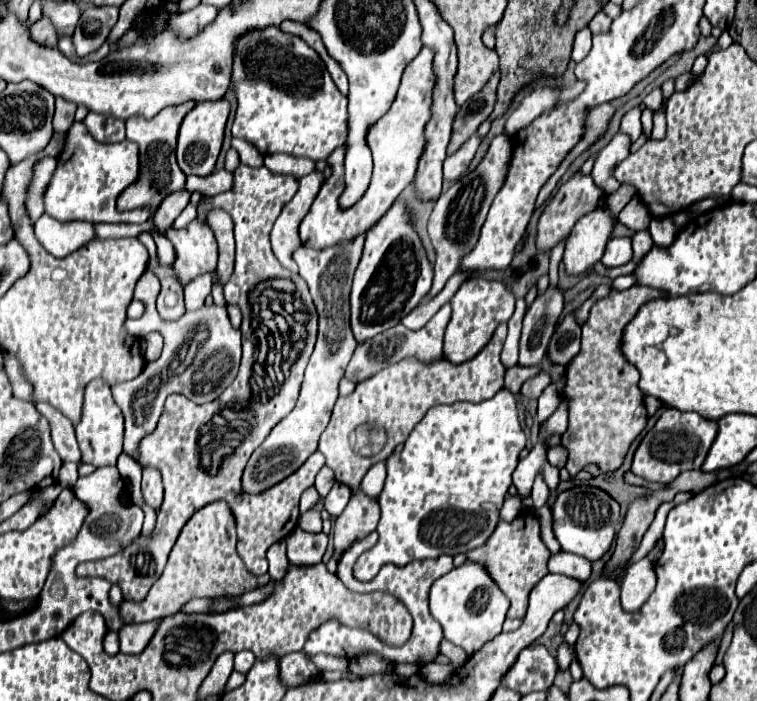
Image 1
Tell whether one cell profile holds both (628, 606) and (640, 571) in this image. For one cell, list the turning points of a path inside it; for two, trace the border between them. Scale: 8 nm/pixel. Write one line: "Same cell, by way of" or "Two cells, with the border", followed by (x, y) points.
Same cell, by way of (633, 589)

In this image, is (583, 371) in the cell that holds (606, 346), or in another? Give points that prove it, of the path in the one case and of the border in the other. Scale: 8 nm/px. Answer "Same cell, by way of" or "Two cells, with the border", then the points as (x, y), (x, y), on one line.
Same cell, by way of (595, 356)

